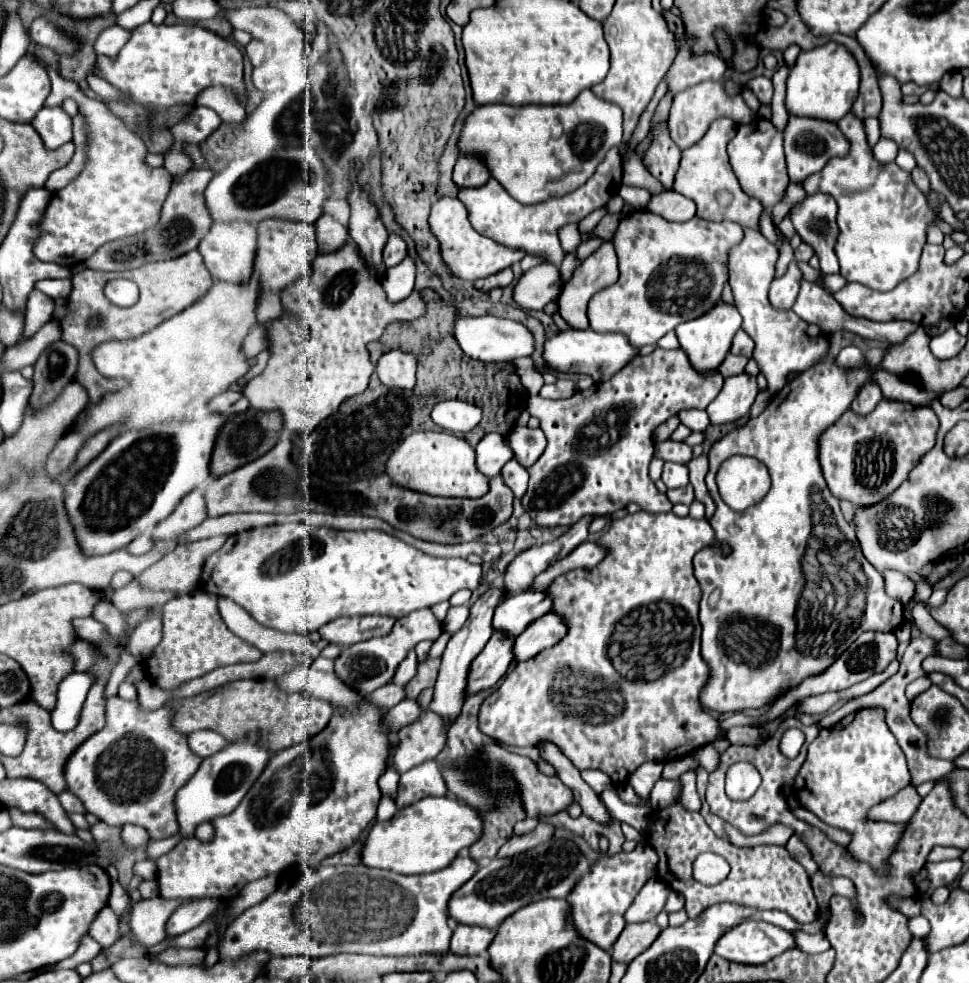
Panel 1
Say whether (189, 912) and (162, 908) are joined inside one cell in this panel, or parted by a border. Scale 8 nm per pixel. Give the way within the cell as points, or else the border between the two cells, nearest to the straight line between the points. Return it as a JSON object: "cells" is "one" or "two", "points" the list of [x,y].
{"cells":"two","points":[[167,938],[165,932],[166,923],[172,916],[172,913],[178,907],[184,905],[185,902]]}

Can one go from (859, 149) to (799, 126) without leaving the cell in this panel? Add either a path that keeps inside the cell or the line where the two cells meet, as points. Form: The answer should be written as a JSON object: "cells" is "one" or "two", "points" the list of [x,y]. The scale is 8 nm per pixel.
{"cells":"two","points":[[805,183],[810,175],[821,171],[825,164],[832,160],[832,157],[843,157],[848,154],[850,142],[840,131],[837,122]]}

